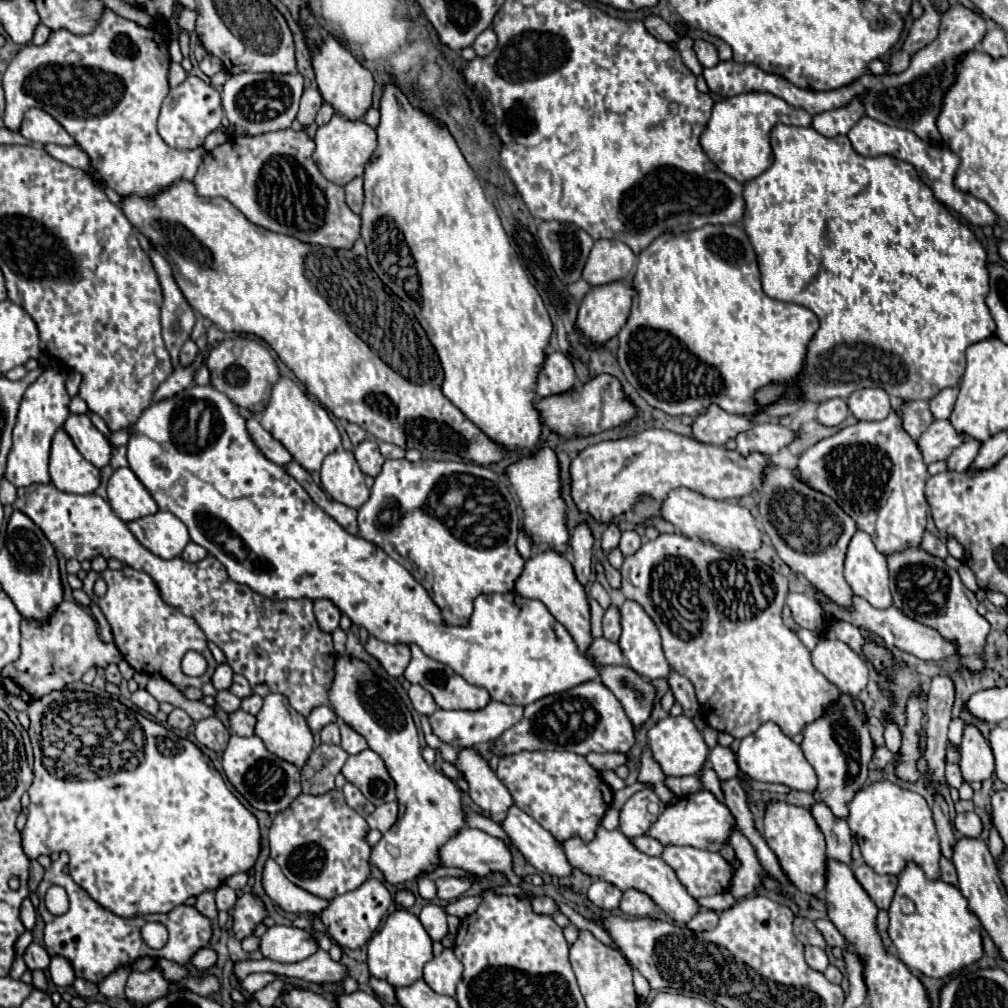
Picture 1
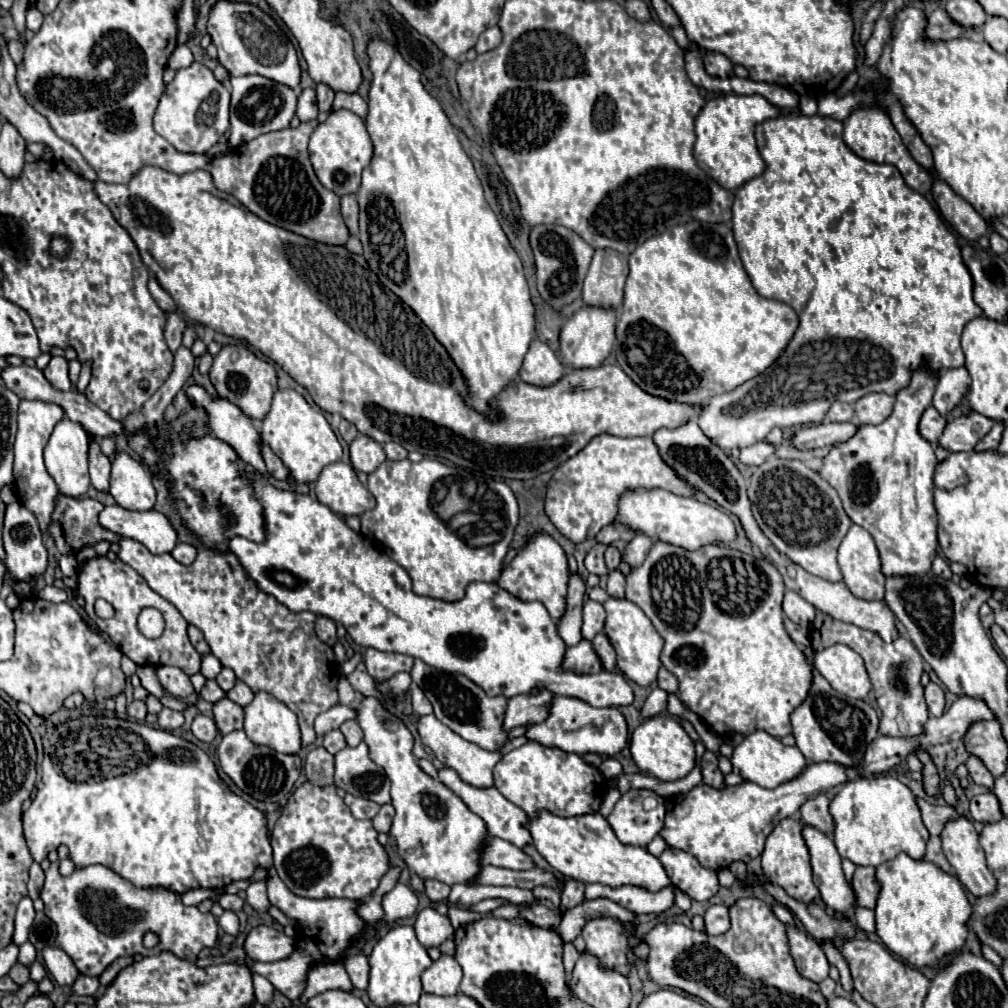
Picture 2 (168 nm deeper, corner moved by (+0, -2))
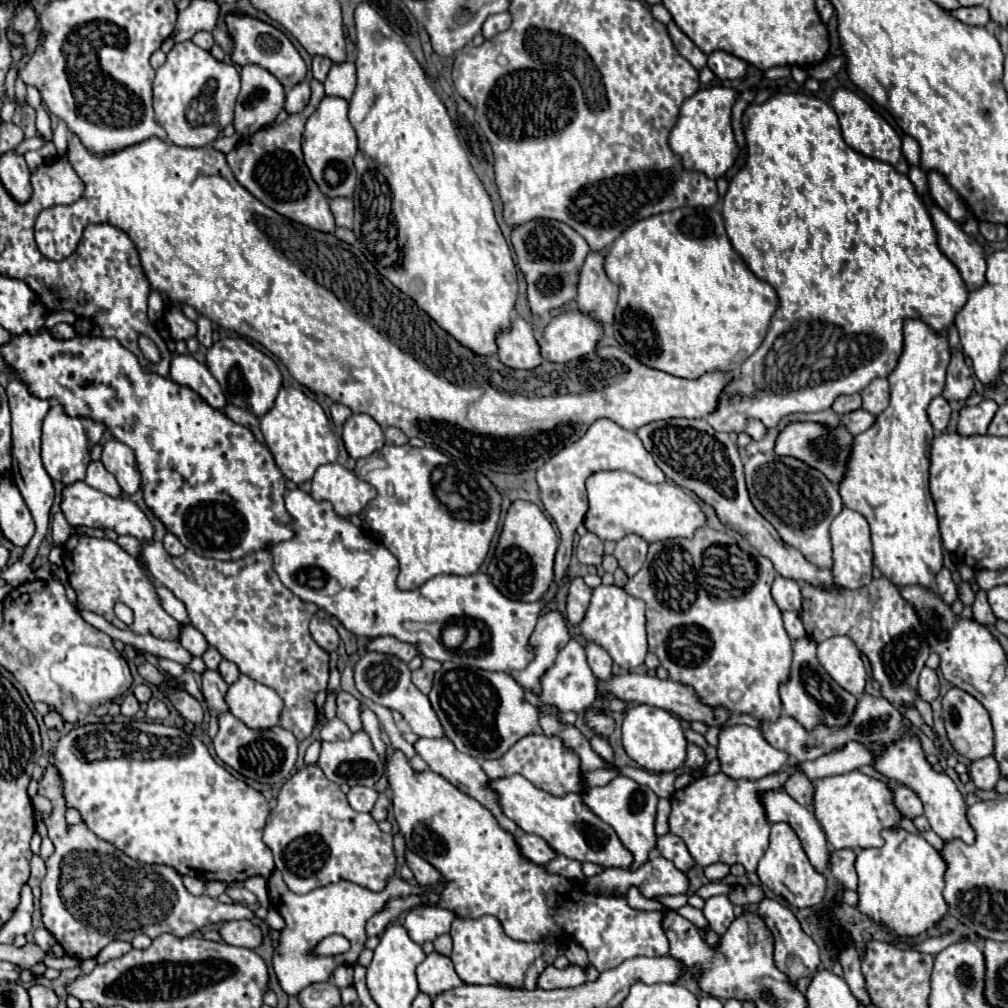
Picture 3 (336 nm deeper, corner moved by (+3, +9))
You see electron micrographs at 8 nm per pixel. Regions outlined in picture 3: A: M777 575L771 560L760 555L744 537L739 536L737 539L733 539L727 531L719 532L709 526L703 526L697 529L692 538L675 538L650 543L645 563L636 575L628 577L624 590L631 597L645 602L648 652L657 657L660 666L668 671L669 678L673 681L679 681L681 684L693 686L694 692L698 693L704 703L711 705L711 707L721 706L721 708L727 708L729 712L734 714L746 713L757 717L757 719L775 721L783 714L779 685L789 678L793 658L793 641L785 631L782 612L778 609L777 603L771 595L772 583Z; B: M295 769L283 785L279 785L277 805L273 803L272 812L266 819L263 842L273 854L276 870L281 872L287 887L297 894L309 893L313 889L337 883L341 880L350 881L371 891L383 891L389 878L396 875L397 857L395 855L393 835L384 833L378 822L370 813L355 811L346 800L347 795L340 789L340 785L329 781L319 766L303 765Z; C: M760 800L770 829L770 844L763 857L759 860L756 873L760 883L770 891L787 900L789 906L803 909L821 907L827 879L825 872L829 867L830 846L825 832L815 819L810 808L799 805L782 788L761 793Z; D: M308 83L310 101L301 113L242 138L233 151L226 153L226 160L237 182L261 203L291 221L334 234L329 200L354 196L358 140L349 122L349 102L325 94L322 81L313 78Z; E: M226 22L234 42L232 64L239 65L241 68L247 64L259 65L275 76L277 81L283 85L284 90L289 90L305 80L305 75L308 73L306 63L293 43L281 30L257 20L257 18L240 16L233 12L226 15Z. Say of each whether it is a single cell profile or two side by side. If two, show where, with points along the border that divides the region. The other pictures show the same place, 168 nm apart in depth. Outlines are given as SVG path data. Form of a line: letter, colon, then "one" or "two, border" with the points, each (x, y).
A: one
B: one
C: two, border (772, 824), (779, 821), (785, 822), (800, 840), (808, 860), (823, 874)
D: two, border (326, 94), (306, 119), (300, 145), (304, 164), (308, 169), (310, 177), (328, 200)
E: one

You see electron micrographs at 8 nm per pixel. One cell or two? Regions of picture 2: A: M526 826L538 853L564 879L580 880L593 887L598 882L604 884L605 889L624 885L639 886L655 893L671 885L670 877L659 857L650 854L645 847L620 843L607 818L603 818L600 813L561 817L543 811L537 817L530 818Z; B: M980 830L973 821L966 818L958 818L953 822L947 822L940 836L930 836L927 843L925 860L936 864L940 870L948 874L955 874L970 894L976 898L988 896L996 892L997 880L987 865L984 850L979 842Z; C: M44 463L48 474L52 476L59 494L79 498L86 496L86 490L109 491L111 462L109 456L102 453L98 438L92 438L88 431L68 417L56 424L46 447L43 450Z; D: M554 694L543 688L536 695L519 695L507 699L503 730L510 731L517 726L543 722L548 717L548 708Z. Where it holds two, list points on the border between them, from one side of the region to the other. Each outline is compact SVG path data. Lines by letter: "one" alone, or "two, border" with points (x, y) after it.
A: one
B: two, border (939, 836), (941, 849), (951, 865), (953, 873)
C: two, border (92, 438), (87, 444), (88, 475), (92, 489)
D: one

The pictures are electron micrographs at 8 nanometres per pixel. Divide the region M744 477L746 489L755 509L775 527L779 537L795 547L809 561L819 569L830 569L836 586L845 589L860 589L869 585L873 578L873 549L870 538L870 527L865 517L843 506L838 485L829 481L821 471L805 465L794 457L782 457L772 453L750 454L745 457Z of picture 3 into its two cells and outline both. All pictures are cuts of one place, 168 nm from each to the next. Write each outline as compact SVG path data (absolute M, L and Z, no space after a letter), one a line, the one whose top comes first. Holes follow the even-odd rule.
M775 452L747 455L743 464L746 489L759 514L775 527L785 543L798 549L809 563L819 569L830 569L833 559L829 529L844 507L838 485L804 462L794 457L775 455Z
M843 507L843 510L831 523L830 541L832 543L832 559L833 565L830 567L833 581L836 586L845 587L845 589L860 589L864 585L869 585L873 578L873 549L870 538L870 527L867 524L865 517Z

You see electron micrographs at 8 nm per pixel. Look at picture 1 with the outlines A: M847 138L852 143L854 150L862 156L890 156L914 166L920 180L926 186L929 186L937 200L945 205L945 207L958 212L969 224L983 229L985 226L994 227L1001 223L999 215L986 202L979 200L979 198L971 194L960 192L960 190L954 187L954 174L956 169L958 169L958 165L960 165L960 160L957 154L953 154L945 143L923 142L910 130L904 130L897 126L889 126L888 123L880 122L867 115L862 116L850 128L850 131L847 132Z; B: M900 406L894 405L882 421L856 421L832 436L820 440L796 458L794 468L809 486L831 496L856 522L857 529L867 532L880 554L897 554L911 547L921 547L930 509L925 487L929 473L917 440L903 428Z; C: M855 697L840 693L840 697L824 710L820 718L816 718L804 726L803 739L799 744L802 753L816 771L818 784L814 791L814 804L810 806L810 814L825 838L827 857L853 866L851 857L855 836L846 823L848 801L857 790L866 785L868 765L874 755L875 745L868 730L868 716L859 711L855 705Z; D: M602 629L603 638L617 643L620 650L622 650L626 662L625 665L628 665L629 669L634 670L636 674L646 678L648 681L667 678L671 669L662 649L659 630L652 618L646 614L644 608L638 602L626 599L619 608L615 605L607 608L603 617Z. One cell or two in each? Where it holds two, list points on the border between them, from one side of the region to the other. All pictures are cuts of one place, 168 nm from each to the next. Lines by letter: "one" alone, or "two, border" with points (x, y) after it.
A: one
B: one
C: two, border (816, 801), (823, 801), (834, 814), (845, 818)
D: two, border (618, 608), (620, 633), (617, 642)

